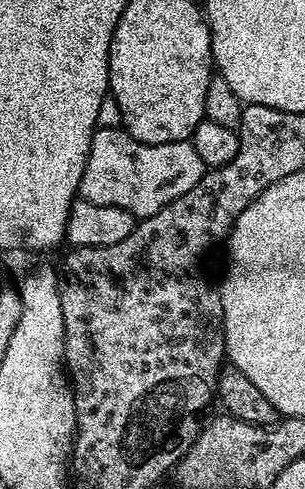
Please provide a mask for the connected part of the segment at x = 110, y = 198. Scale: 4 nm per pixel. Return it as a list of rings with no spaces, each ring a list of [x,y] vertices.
[[[99,128],[92,136],[92,148],[88,152],[88,164],[84,164],[78,193],[87,202],[124,208],[141,220],[184,196],[188,188],[196,188],[207,172],[193,141],[149,146],[133,138],[124,128]]]

